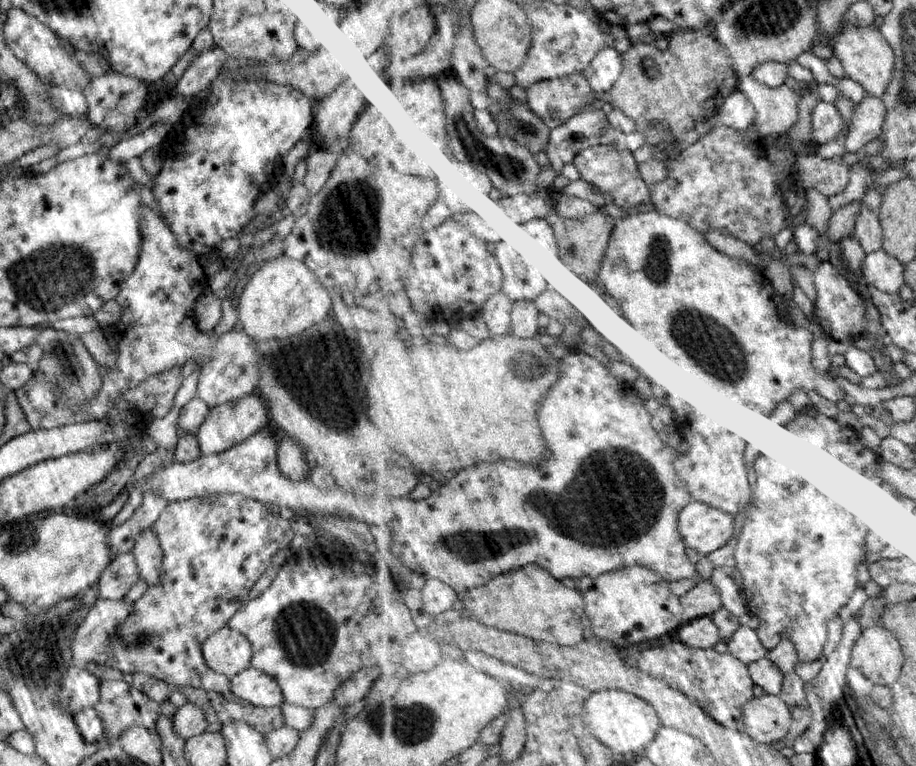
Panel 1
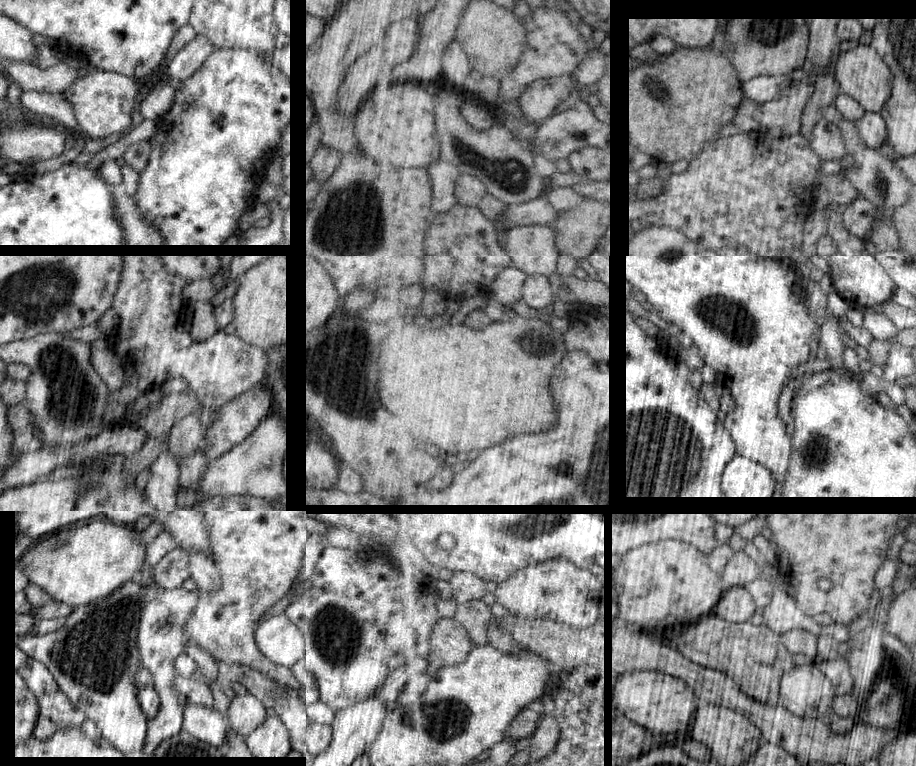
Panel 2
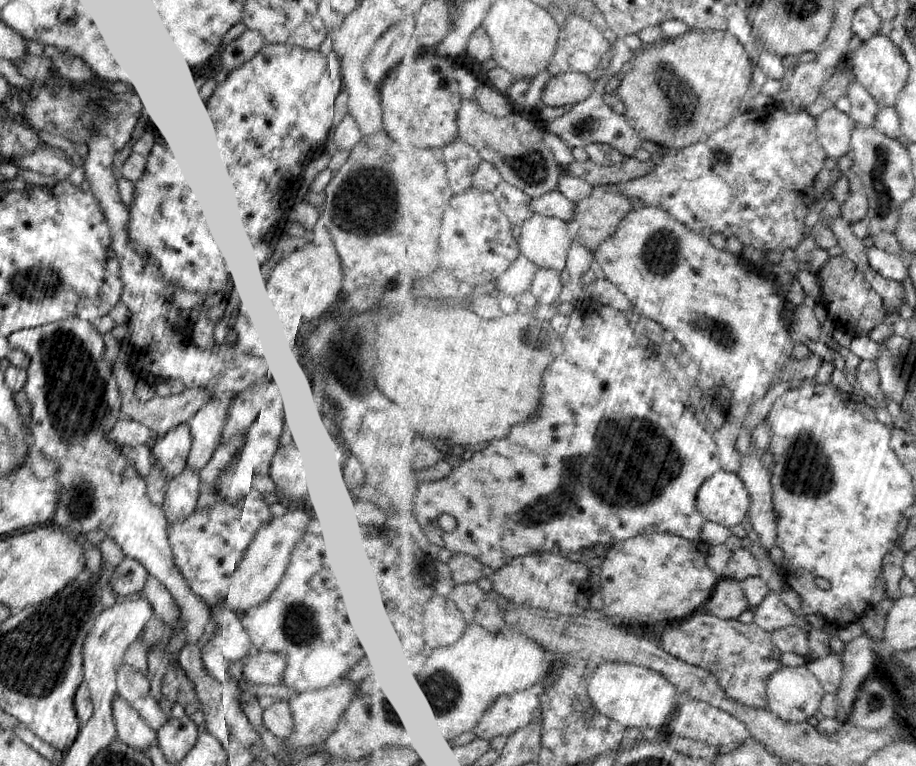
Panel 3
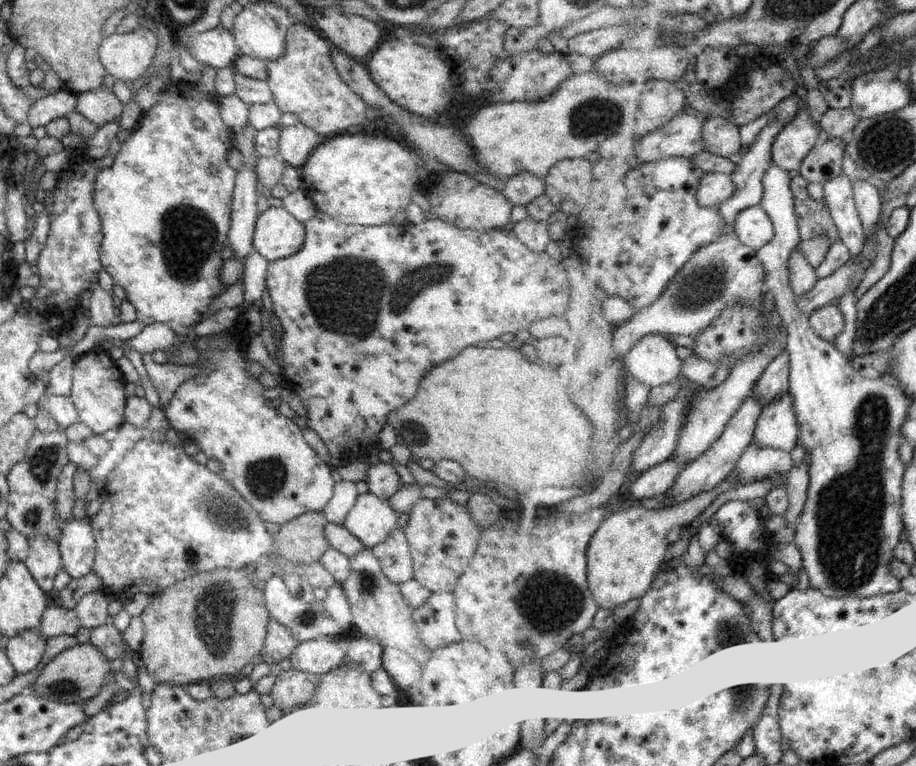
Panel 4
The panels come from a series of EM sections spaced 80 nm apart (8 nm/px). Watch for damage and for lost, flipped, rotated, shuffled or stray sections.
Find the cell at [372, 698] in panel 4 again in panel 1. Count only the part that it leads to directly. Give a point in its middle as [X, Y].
[503, 28]

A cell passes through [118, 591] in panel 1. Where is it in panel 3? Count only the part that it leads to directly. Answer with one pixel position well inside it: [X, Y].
[129, 577]

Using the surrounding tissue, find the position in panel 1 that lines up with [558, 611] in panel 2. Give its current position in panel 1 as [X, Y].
[532, 625]

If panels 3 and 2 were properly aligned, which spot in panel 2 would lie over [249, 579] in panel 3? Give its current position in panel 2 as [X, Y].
[302, 584]

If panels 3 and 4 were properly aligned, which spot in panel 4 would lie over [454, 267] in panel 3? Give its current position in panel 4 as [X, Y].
[474, 518]

